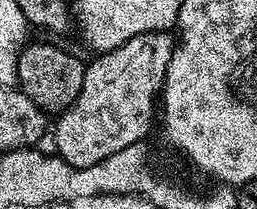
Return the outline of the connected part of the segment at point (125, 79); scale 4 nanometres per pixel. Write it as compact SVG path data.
M169 30L146 31L142 35L132 37L124 41L111 51L103 51L93 56L94 60L86 63L84 73L84 85L80 85L80 93L76 101L68 110L57 116L58 124L53 124L54 147L59 159L63 159L68 165L74 167L94 166L112 157L128 146L141 144L144 137L150 131L150 126L156 123L156 108L160 103L162 86L166 80L168 61L174 52L176 39Z

